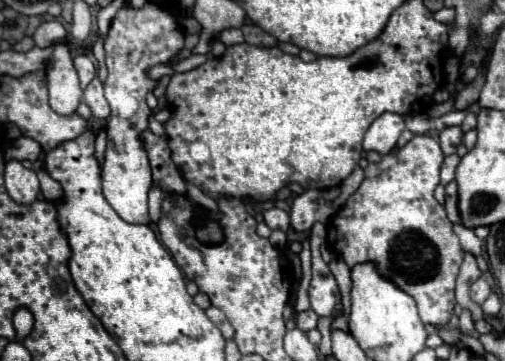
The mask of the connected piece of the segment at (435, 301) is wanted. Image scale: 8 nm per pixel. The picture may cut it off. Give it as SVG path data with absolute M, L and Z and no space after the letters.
M414 135L396 155L384 155L380 163L366 167L362 185L328 225L330 245L350 267L374 261L384 277L414 297L420 319L432 325L446 325L452 317L454 283L464 259L452 223L434 199L442 161L437 138Z

